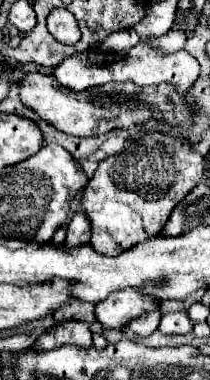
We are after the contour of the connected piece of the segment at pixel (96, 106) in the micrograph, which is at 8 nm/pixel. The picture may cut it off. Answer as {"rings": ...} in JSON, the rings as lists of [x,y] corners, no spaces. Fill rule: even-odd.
{"rings":[[[28,72],[20,84],[20,100],[26,108],[34,110],[42,120],[52,124],[56,130],[70,136],[98,136],[114,128],[130,128],[132,124],[142,124],[150,118],[164,118],[172,126],[190,124],[192,112],[186,106],[184,96],[180,96],[172,86],[144,86],[138,88],[132,82],[120,84],[104,84],[92,86],[82,92],[72,92],[64,88],[54,76],[46,76],[40,72]]]}

